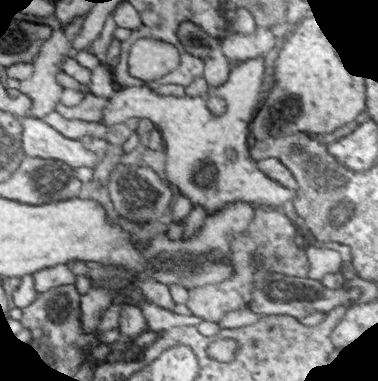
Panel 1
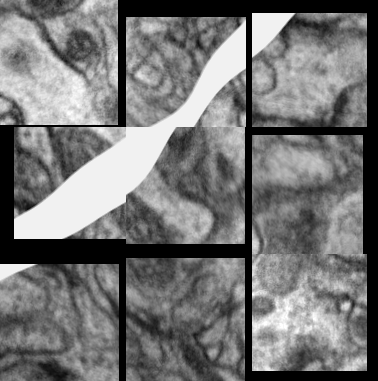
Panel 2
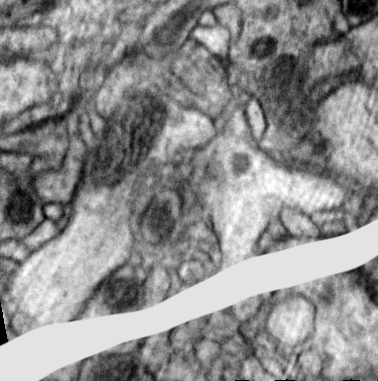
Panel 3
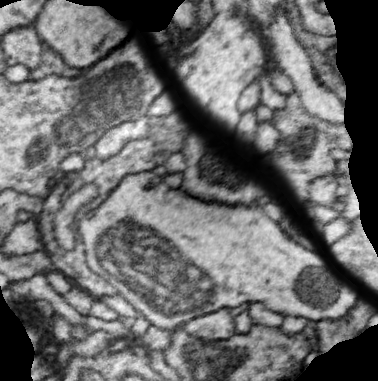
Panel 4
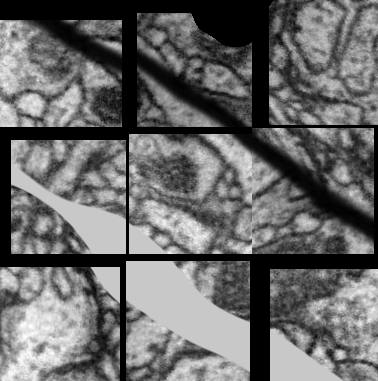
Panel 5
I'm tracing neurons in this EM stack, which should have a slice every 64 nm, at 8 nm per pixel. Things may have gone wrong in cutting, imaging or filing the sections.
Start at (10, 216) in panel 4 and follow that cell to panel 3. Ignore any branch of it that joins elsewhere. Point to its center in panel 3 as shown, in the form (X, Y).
(228, 17)

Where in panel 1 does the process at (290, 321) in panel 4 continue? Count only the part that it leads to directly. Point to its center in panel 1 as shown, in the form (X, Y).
(24, 295)

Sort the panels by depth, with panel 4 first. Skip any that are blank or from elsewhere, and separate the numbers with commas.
4, 5, 2, 3, 1

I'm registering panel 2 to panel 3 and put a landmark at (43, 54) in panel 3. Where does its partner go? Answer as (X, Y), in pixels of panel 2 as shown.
(46, 324)

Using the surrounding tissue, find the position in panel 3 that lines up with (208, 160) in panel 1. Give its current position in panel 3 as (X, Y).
(222, 176)

